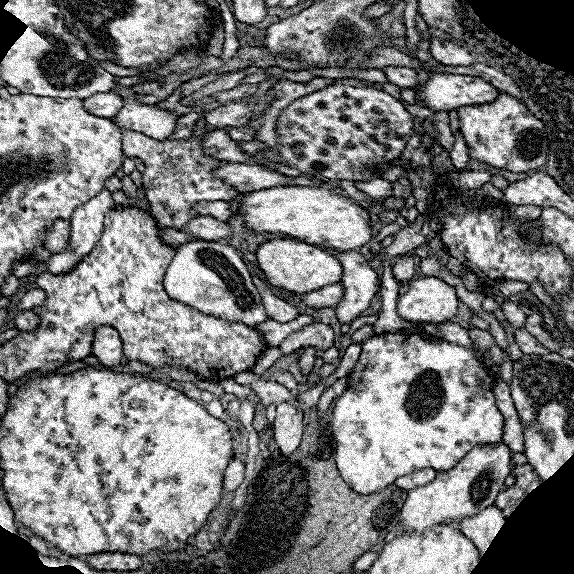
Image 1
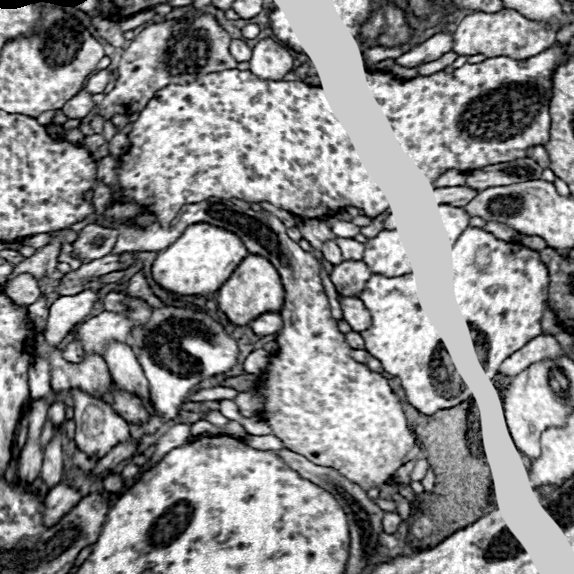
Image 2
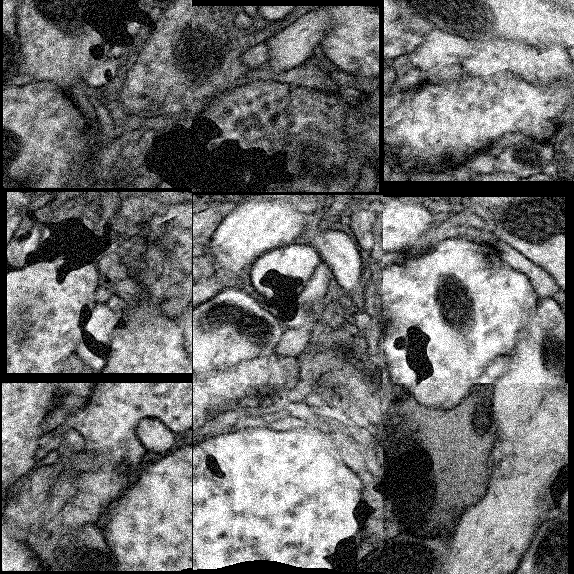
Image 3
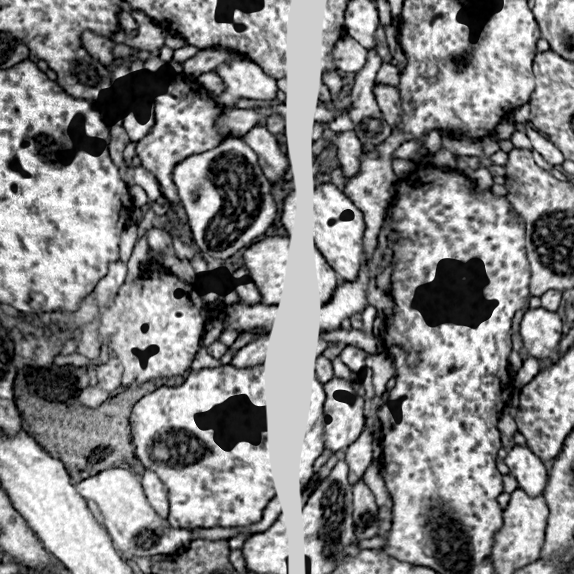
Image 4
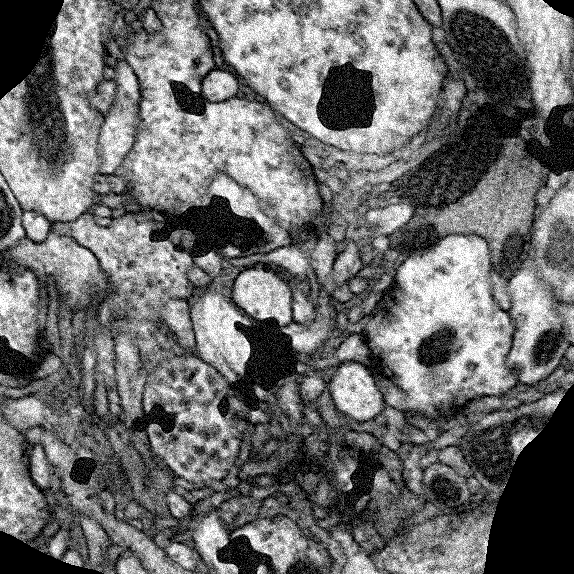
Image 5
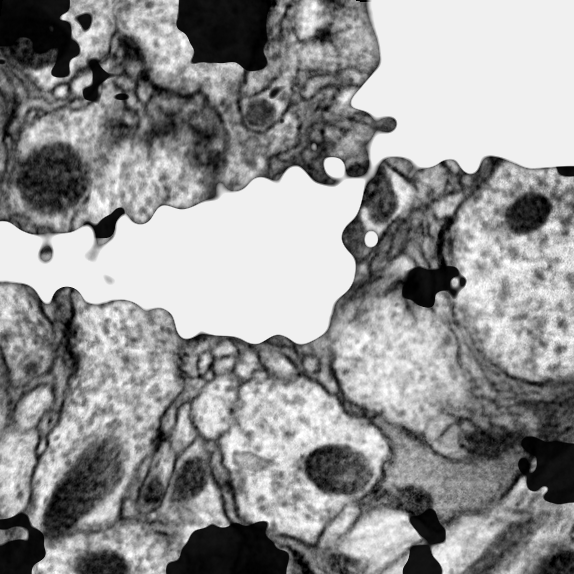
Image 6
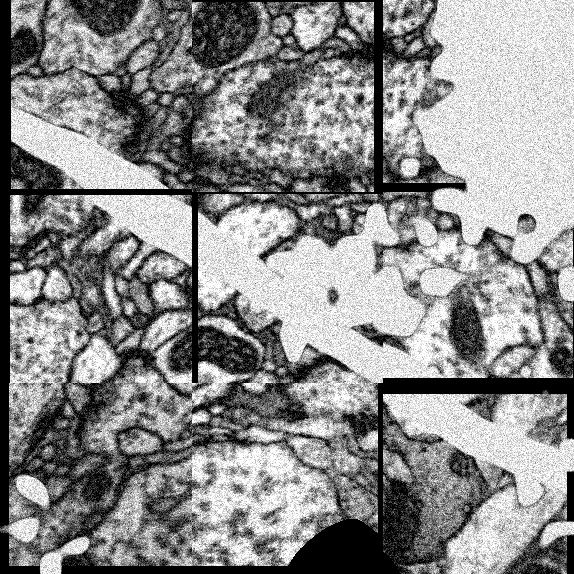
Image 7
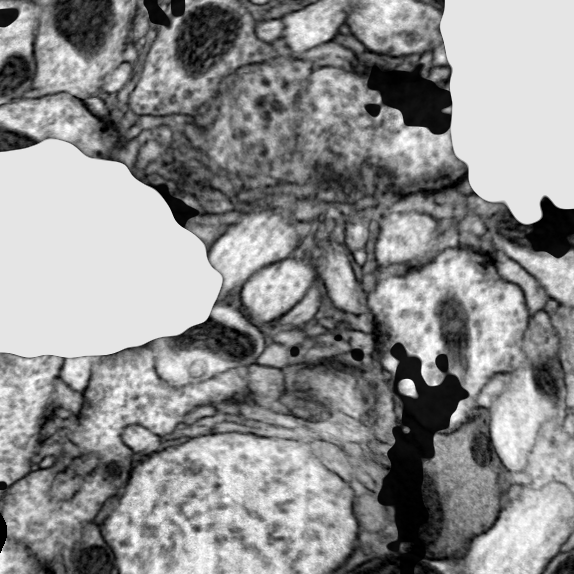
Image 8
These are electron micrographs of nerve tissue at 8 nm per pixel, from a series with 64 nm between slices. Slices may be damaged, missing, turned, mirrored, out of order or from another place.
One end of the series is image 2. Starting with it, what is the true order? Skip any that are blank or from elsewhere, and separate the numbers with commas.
2, 6, 4, 7, 8, 3, 1, 5

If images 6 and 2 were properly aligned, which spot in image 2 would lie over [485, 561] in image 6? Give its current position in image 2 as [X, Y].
[560, 505]

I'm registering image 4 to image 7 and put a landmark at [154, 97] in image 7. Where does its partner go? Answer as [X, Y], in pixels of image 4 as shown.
[501, 152]

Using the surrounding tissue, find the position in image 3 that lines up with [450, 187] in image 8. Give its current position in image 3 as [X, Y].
[454, 169]

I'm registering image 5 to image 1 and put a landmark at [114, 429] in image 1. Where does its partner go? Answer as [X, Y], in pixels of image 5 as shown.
[296, 53]

